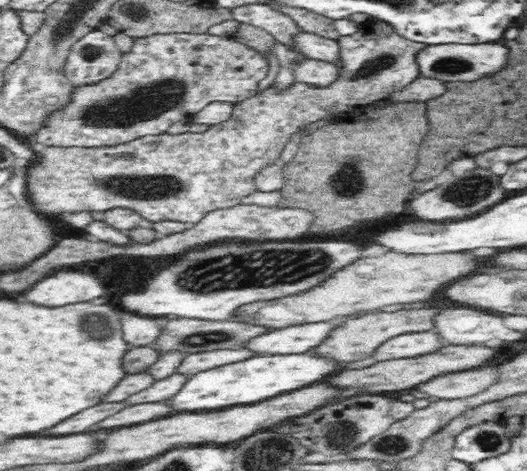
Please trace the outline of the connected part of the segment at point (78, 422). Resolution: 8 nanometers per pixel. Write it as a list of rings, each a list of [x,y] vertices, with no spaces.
[[[99,403],[99,405],[93,405],[89,409],[83,409],[67,419],[63,419],[61,423],[49,427],[49,429],[43,429],[41,433],[45,435],[71,435],[71,433],[83,433],[87,431],[87,427],[95,425],[97,421],[117,413],[123,409],[123,403]]]

